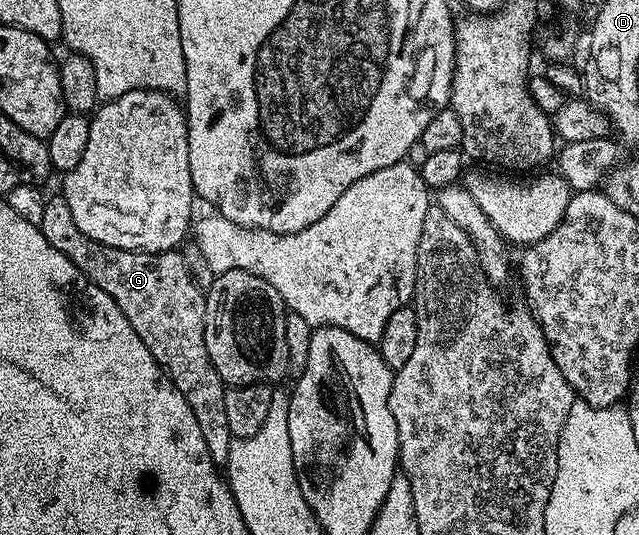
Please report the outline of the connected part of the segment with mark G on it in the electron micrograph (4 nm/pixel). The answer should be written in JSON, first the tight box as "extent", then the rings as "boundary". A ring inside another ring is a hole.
{"extent":[40,196,232,467],"boundary":[[[61,196],[51,197],[47,201],[40,229],[48,244],[52,244],[52,248],[64,252],[64,256],[68,256],[68,260],[72,260],[72,264],[76,264],[80,272],[87,274],[101,290],[108,292],[108,296],[112,296],[112,300],[116,300],[120,312],[128,316],[128,324],[136,328],[136,336],[144,340],[148,352],[152,352],[152,356],[161,364],[162,369],[172,380],[172,384],[184,396],[184,400],[188,400],[188,408],[192,408],[192,416],[196,416],[196,424],[200,424],[200,432],[204,432],[204,444],[208,444],[208,452],[212,460],[218,467],[225,467],[228,448],[232,441],[228,428],[228,412],[224,408],[224,396],[228,387],[216,372],[208,356],[208,348],[204,344],[206,295],[203,287],[198,287],[198,282],[194,279],[185,256],[178,254],[182,252],[143,254],[141,250],[121,250],[100,244],[84,236],[84,232],[76,228],[76,220],[72,220],[72,212],[68,212],[68,204]]]}

